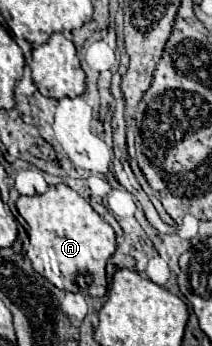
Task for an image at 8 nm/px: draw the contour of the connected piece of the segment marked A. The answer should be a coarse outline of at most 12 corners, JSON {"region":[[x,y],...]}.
{"region":[[67,184],[19,196],[27,256],[59,290],[105,296],[113,228]]}

